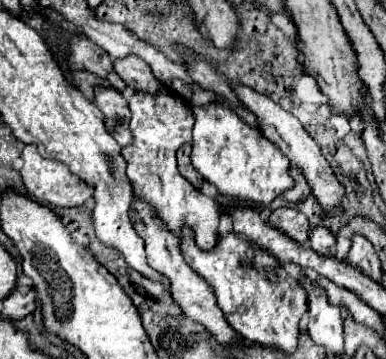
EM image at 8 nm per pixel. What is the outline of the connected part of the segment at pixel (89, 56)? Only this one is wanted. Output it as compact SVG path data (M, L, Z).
M83 34L77 38L71 38L71 42L65 48L71 50L67 60L71 70L89 70L99 78L107 80L119 92L127 88L127 84L113 72L113 62L109 54L105 54L105 50L101 50L95 42L89 42Z

